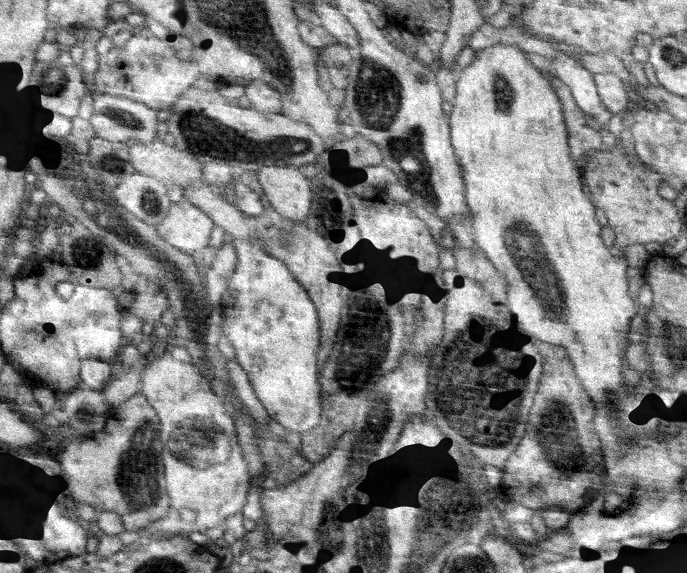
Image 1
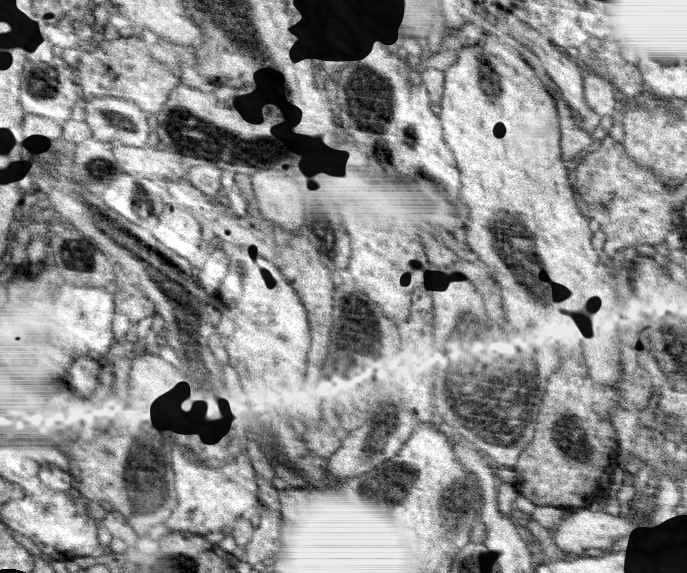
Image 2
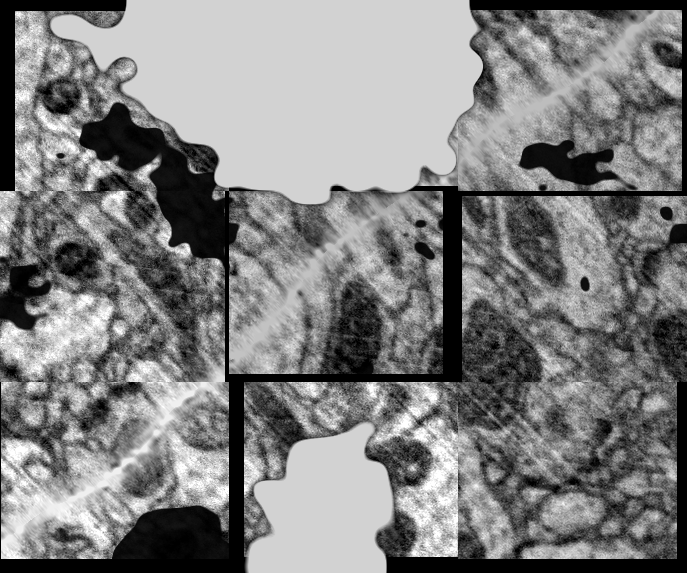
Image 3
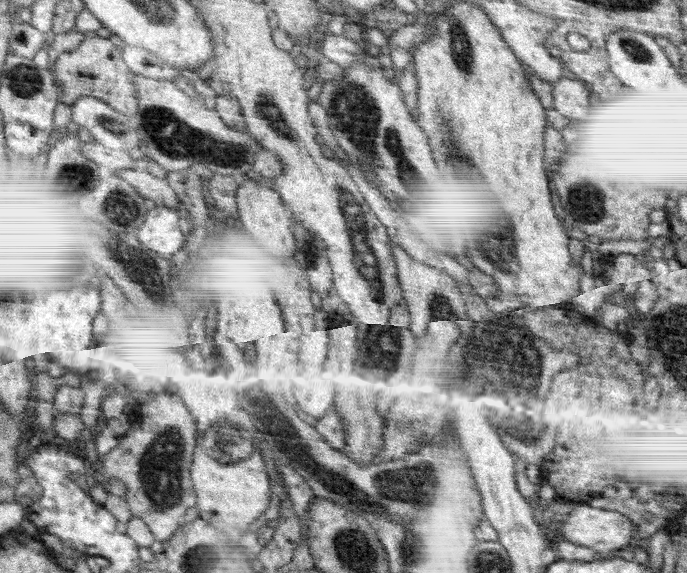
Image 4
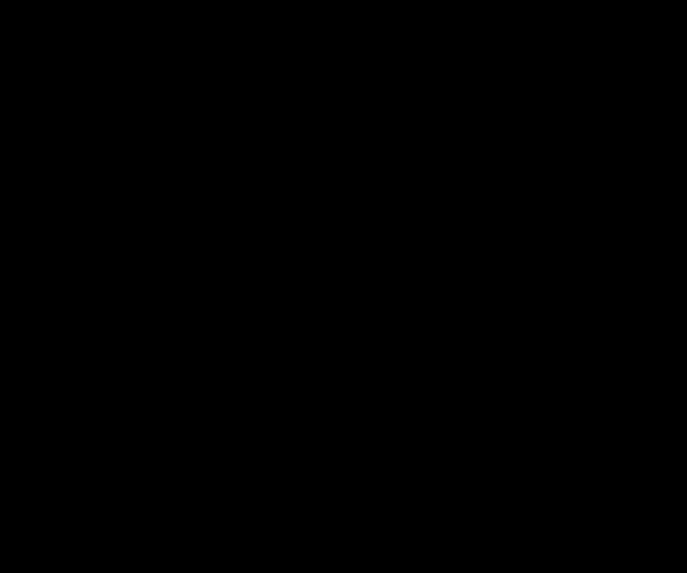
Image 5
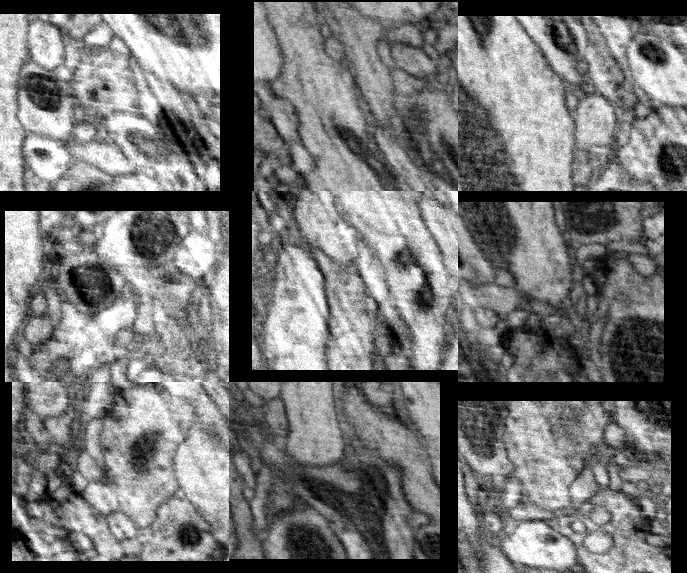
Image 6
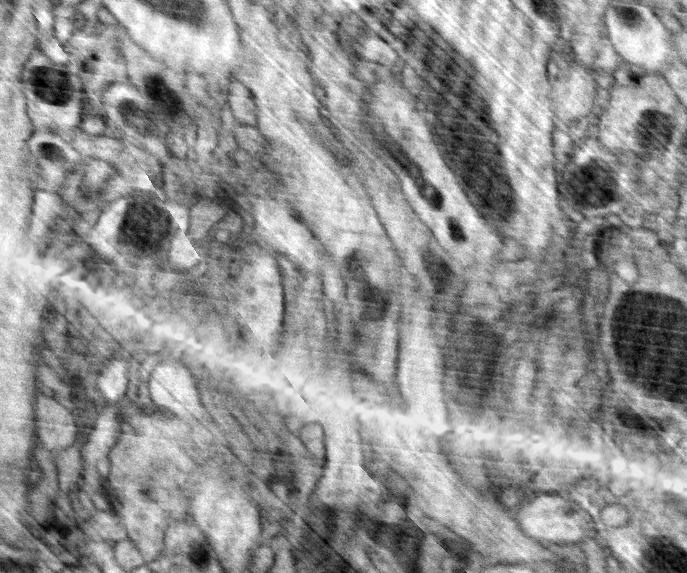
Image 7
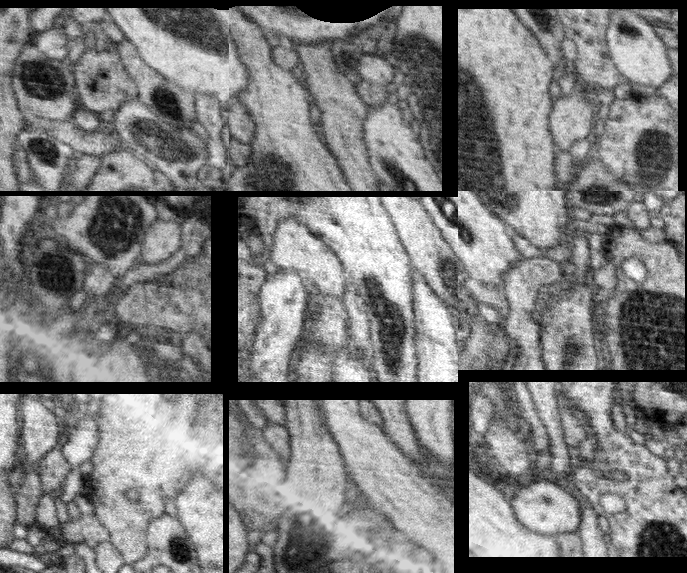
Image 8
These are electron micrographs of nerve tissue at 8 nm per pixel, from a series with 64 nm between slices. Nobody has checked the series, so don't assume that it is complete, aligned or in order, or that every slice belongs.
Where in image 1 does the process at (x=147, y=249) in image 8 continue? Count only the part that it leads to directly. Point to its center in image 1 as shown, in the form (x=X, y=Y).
(x=187, y=228)

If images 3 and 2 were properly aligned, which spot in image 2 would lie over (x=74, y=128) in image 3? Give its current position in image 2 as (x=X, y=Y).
(x=57, y=113)

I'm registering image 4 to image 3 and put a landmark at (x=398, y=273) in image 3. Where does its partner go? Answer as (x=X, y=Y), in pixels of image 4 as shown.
(x=378, y=289)

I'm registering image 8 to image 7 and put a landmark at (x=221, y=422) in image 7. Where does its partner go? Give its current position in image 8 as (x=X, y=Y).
(x=183, y=418)

